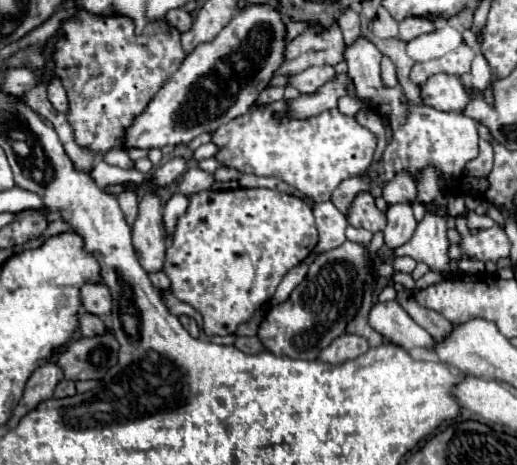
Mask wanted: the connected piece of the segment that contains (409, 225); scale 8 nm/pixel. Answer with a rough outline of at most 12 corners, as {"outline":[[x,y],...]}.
{"outline":[[412,203],[386,211],[384,241],[390,249],[406,243],[416,227]]}

